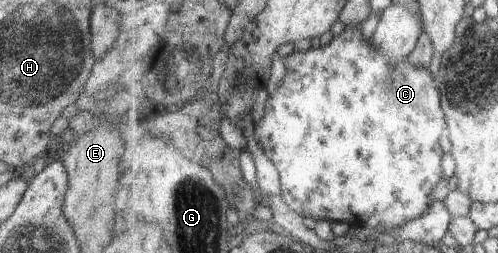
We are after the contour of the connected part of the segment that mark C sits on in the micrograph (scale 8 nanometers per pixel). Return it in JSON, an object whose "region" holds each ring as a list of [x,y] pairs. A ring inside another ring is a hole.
{"region":[[[352,24],[334,38],[330,44],[312,48],[300,52],[294,52],[288,56],[288,72],[278,94],[269,97],[266,106],[265,116],[260,120],[254,129],[256,140],[262,146],[266,156],[277,167],[280,174],[282,186],[282,196],[292,208],[302,214],[302,216],[322,219],[325,221],[346,222],[352,227],[369,226],[371,229],[379,231],[396,230],[402,228],[404,224],[424,216],[430,212],[435,201],[432,200],[432,190],[438,186],[442,180],[442,157],[444,150],[440,146],[440,138],[449,134],[450,122],[446,116],[446,108],[442,106],[442,92],[440,80],[432,74],[432,64],[430,66],[416,66],[412,64],[410,58],[390,62],[376,46],[373,38],[368,42],[361,32],[362,24]]]}

